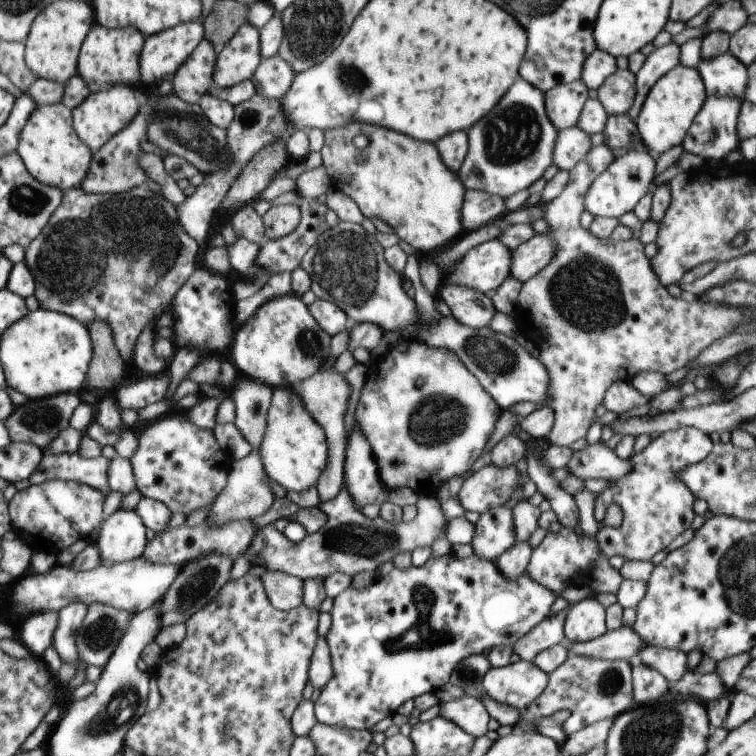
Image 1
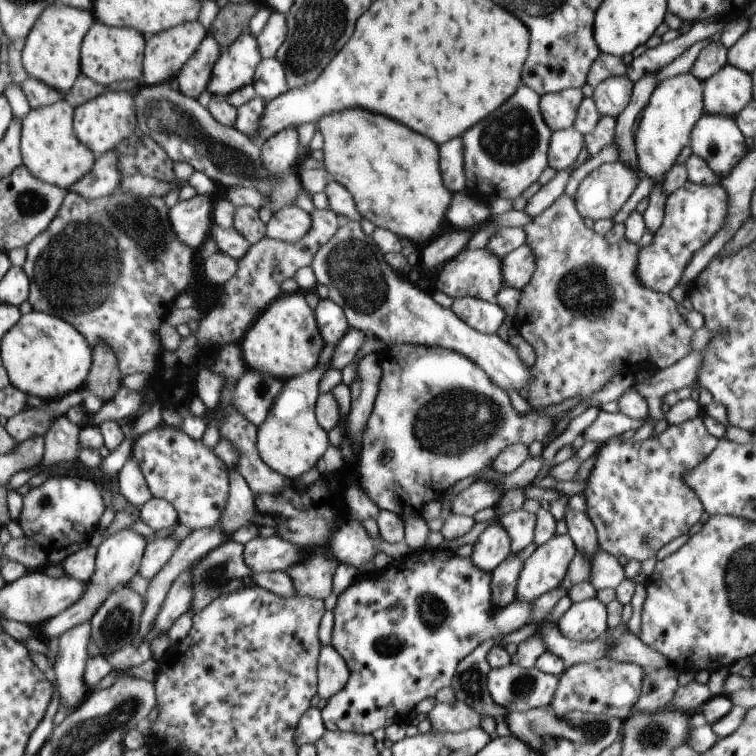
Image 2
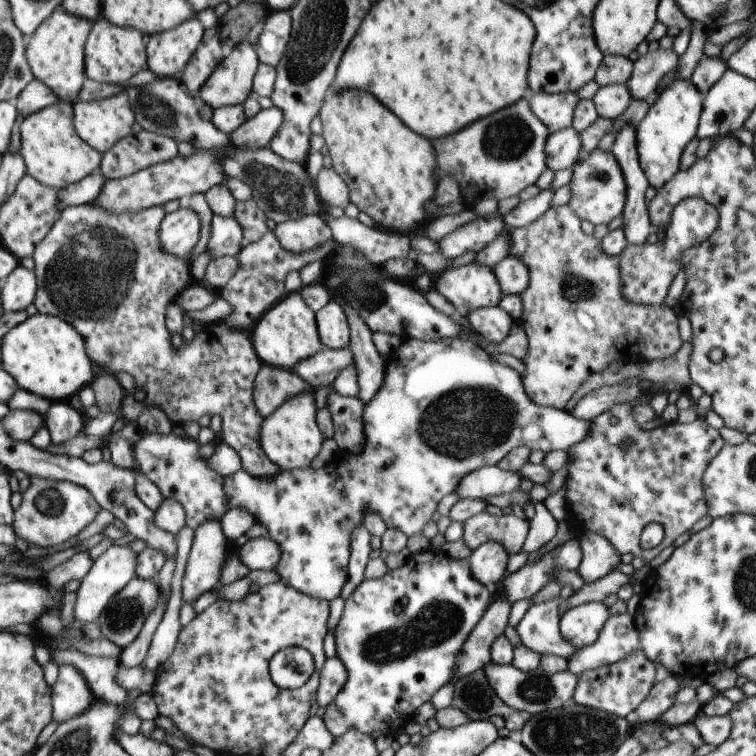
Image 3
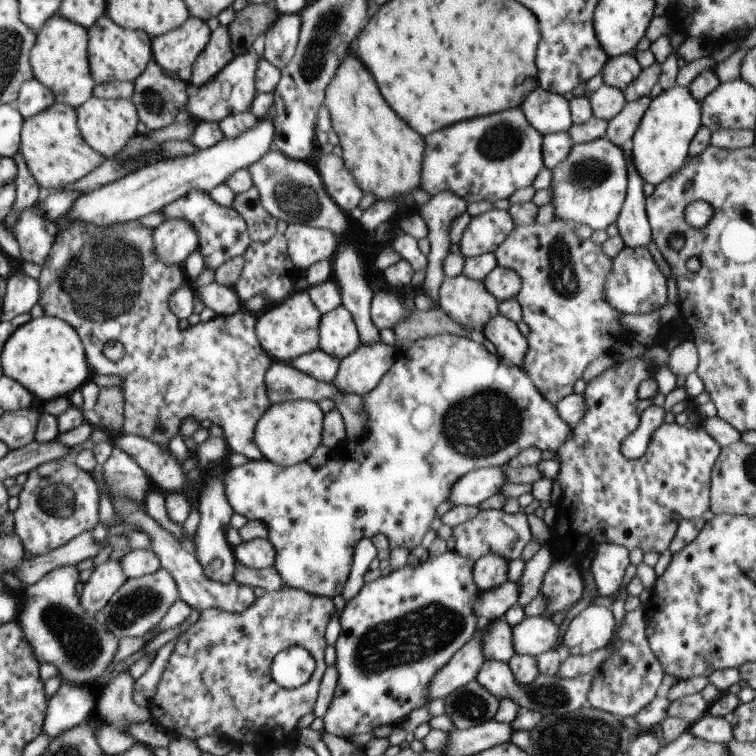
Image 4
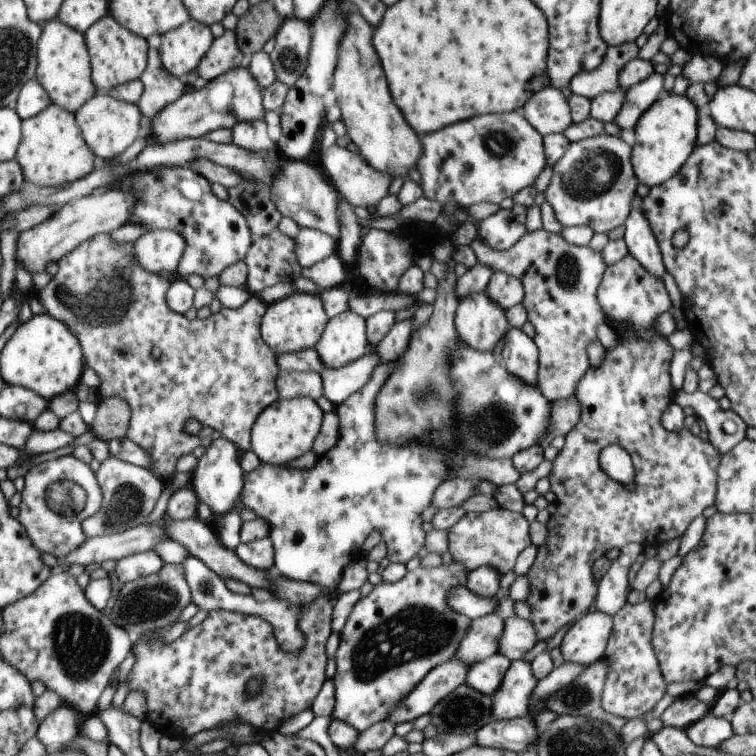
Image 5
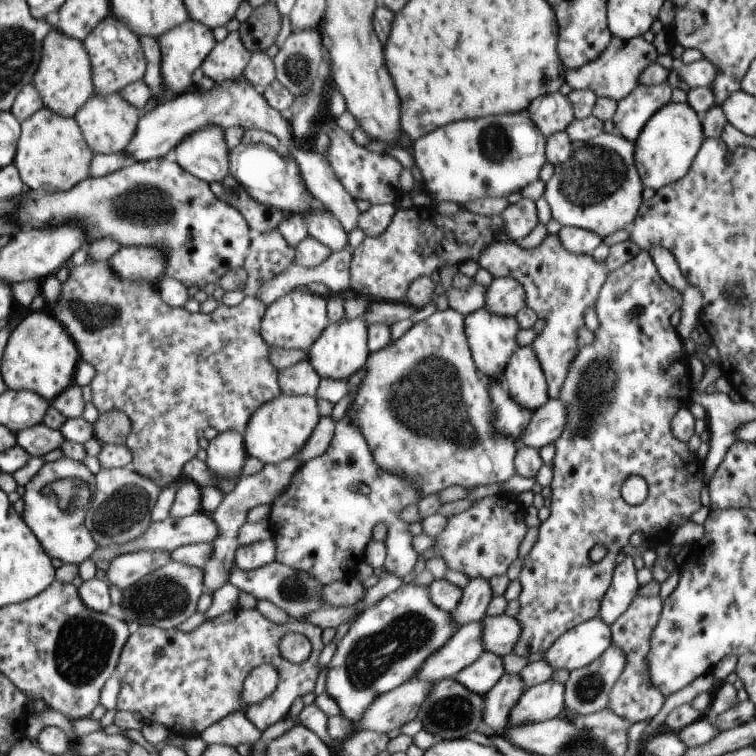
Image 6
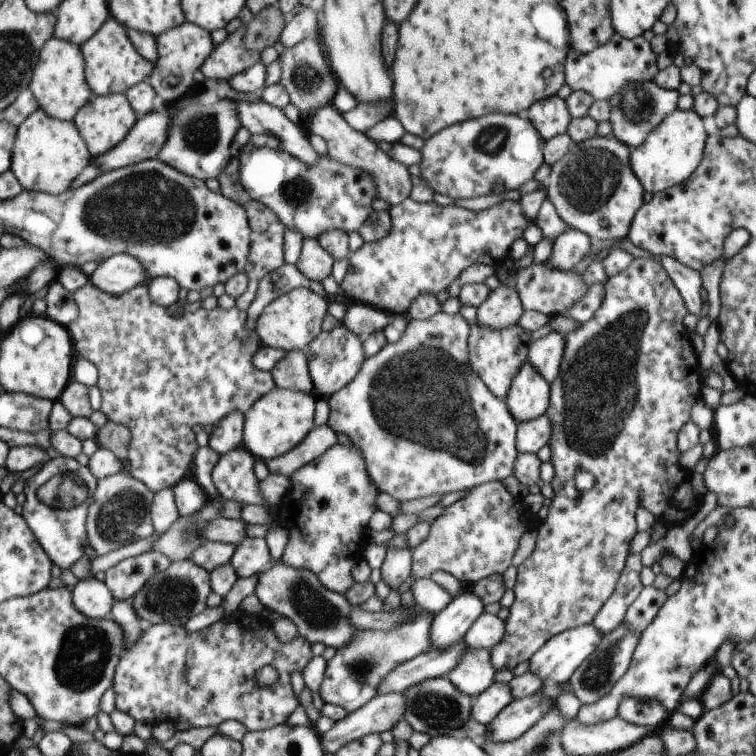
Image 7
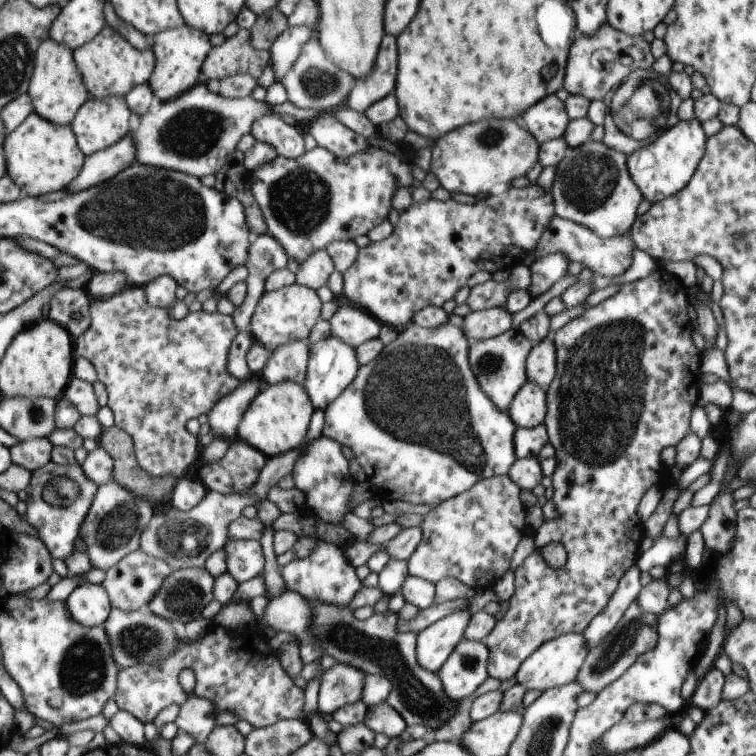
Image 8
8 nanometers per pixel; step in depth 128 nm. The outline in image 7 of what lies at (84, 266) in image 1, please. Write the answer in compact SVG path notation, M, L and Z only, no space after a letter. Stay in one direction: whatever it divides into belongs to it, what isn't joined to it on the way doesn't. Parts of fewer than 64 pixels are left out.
M88 282L83 288L73 292L73 295L79 308L79 317L67 327L70 330L70 334L72 334L72 340L74 340L74 350L78 352L80 357L93 362L98 369L99 379L96 385L101 390L103 397L100 410L106 414L108 421L124 425L132 432L132 442L129 444L128 453L129 462L126 463L128 471L132 472L132 476L136 480L142 481L142 484L148 486L154 493L165 488L174 487L180 483L180 480L184 478L184 470L188 472L188 468L192 466L192 460L196 460L194 454L197 454L196 448L199 448L199 446L196 444L196 436L192 432L194 424L216 426L226 415L233 414L234 411L240 411L244 414L252 408L253 404L261 396L264 396L275 387L272 373L258 370L252 362L254 354L256 354L260 347L260 340L256 328L254 331L251 331L246 326L247 312L240 310L238 307L231 308L230 310L220 307L215 307L211 310L201 308L193 313L185 312L182 316L170 316L166 312L167 308L154 304L150 300L147 282L137 285L121 295L111 295Z

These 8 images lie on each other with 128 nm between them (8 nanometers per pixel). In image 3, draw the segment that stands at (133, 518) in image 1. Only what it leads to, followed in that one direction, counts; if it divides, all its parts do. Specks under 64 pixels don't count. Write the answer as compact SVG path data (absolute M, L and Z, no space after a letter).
M111 545L92 563L89 573L81 580L76 592L74 620L80 624L96 621L105 607L112 601L113 596L120 592L122 588L128 586L130 580L137 576L137 564L137 554L133 553L128 546Z

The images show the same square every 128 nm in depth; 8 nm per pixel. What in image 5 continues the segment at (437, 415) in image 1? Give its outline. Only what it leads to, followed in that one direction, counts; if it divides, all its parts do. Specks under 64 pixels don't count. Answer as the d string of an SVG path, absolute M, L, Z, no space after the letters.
M459 341L457 350L451 357L451 368L447 369L447 379L451 380L451 387L455 384L455 396L451 398L451 407L457 408L457 415L459 416L456 428L457 444L451 447L456 447L456 451L450 453L444 453L443 449L438 449L437 445L434 445L434 441L407 441L402 445L383 445L379 443L379 440L375 435L375 416L374 416L374 401L380 387L384 384L384 381L391 375L393 368L396 366L395 362L384 363L376 365L376 368L370 375L370 380L366 384L349 396L342 404L335 406L334 411L337 413L339 424L339 439L338 442L324 455L318 458L316 464L309 469L297 469L288 465L273 465L270 463L256 464L250 470L245 470L245 481L242 490L242 500L244 508L252 509L255 512L255 516L261 517L270 525L270 538L274 547L274 566L276 572L287 578L291 578L295 581L304 581L307 583L319 584L319 587L327 589L336 589L341 581L345 568L353 561L353 559L362 555L363 544L365 538L370 536L372 531L380 531L383 536L383 541L387 546L387 558L391 563L400 563L406 566L409 560L412 560L414 556L417 556L418 551L422 548L425 541L425 532L422 529L422 511L431 505L434 491L437 490L440 483L448 480L449 478L449 465L445 462L446 459L452 458L452 453L468 453L478 455L479 457L488 457L491 459L505 459L506 457L512 458L517 452L536 444L541 439L541 436L546 432L549 427L549 412L551 404L549 400L544 398L544 395L539 391L536 385L527 385L522 382L517 376L508 372L508 369L503 365L502 360L496 358L490 351L478 351L470 348L466 343Z

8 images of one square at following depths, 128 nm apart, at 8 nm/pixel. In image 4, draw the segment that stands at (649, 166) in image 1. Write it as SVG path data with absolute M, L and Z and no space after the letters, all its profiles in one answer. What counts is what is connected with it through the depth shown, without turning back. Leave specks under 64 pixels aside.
M606 137L588 144L575 144L570 156L552 170L552 204L554 215L572 226L586 224L593 231L606 231L617 222L628 187L625 153Z

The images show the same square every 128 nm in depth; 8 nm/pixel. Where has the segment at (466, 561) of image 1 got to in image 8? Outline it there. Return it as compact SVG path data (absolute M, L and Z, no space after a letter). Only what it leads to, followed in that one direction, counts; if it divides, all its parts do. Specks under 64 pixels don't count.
M338 663L323 672L317 698L317 710L330 716L346 704L358 702L363 696L366 674L350 665Z

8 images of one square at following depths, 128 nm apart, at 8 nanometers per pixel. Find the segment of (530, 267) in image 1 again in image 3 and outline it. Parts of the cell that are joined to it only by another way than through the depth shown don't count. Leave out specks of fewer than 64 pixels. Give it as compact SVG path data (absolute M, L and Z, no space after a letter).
M508 255L492 269L504 295L520 295L529 283L526 265L516 257Z

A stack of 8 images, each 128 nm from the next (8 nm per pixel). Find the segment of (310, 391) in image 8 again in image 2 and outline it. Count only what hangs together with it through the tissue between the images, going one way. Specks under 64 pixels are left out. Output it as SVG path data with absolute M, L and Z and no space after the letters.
M328 298L321 299L313 311L325 344L335 347L350 327L344 310Z

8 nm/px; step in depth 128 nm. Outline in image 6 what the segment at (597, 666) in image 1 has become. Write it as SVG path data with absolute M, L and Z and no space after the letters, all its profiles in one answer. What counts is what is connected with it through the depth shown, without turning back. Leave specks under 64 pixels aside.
M636 595L626 612L618 617L609 627L611 630L611 642L617 644L625 652L626 664L622 674L616 681L609 696L609 708L617 714L635 723L640 720L651 720L664 706L665 696L651 683L649 677L649 654L650 639L653 628L659 621L663 599L659 596Z

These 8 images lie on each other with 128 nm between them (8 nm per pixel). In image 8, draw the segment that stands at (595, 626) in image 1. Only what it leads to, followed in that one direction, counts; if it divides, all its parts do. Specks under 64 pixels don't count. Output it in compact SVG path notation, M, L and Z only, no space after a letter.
M580 633L565 634L545 642L521 662L518 672L515 674L517 683L524 686L526 690L544 692L576 681L577 674L589 650L589 644L585 641L583 634Z

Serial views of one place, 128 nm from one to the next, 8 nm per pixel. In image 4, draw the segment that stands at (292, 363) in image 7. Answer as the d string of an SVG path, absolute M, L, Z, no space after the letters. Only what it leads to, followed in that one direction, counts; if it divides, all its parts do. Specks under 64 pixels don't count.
M274 361L266 374L264 374L264 384L266 388L266 394L270 404L282 404L284 402L307 399L318 403L322 399L331 399L334 402L334 408L340 412L342 420L344 420L344 428L346 430L346 442L358 442L366 430L366 420L368 416L366 415L366 408L364 408L364 400L362 397L356 394L347 394L340 392L334 387L334 384L324 383L308 376L300 370L296 370L288 363L282 363Z

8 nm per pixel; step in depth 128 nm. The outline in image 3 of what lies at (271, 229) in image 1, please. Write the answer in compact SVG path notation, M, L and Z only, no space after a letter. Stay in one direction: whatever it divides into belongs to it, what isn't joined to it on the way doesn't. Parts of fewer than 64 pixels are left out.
M318 215L282 221L276 225L273 233L284 250L296 254L312 251L333 240L327 222Z

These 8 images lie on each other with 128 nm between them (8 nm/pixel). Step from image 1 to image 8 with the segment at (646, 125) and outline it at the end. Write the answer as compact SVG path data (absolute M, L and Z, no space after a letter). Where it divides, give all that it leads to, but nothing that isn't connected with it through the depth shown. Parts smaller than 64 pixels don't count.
M698 119L679 120L673 127L665 127L661 130L646 146L629 154L627 169L643 194L643 198L654 204L680 192L690 182L698 163L705 156L707 139Z

